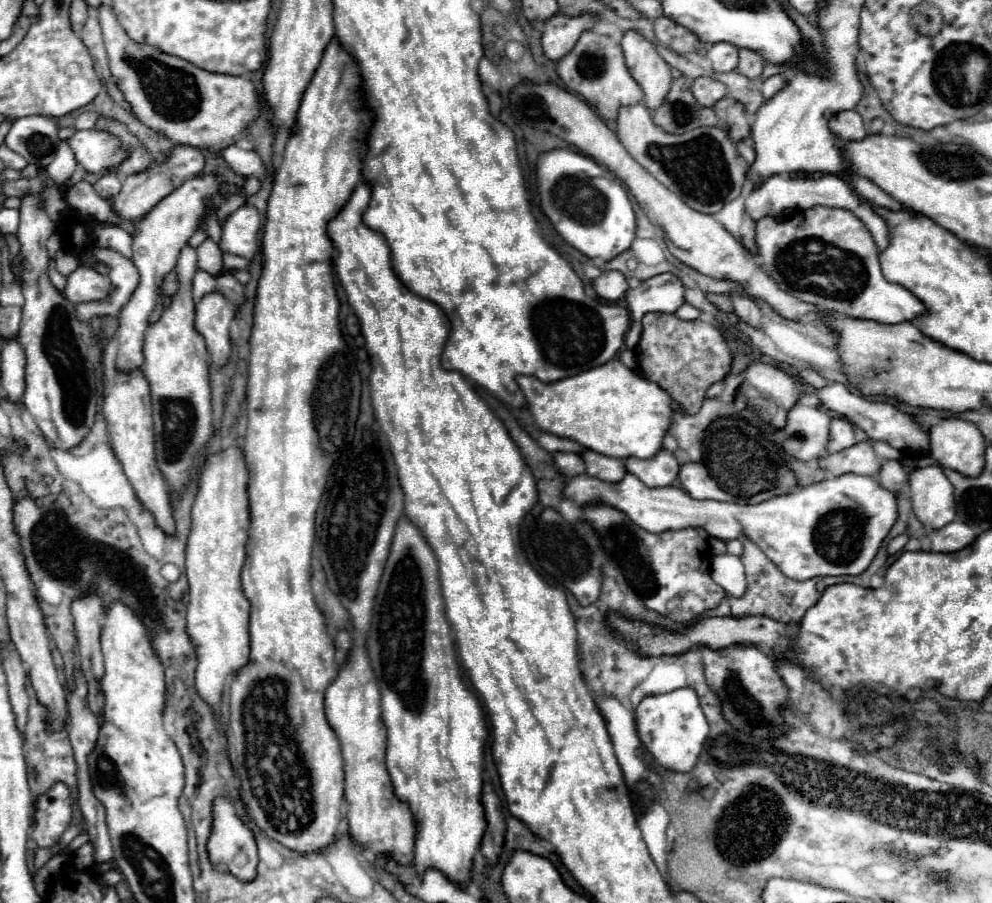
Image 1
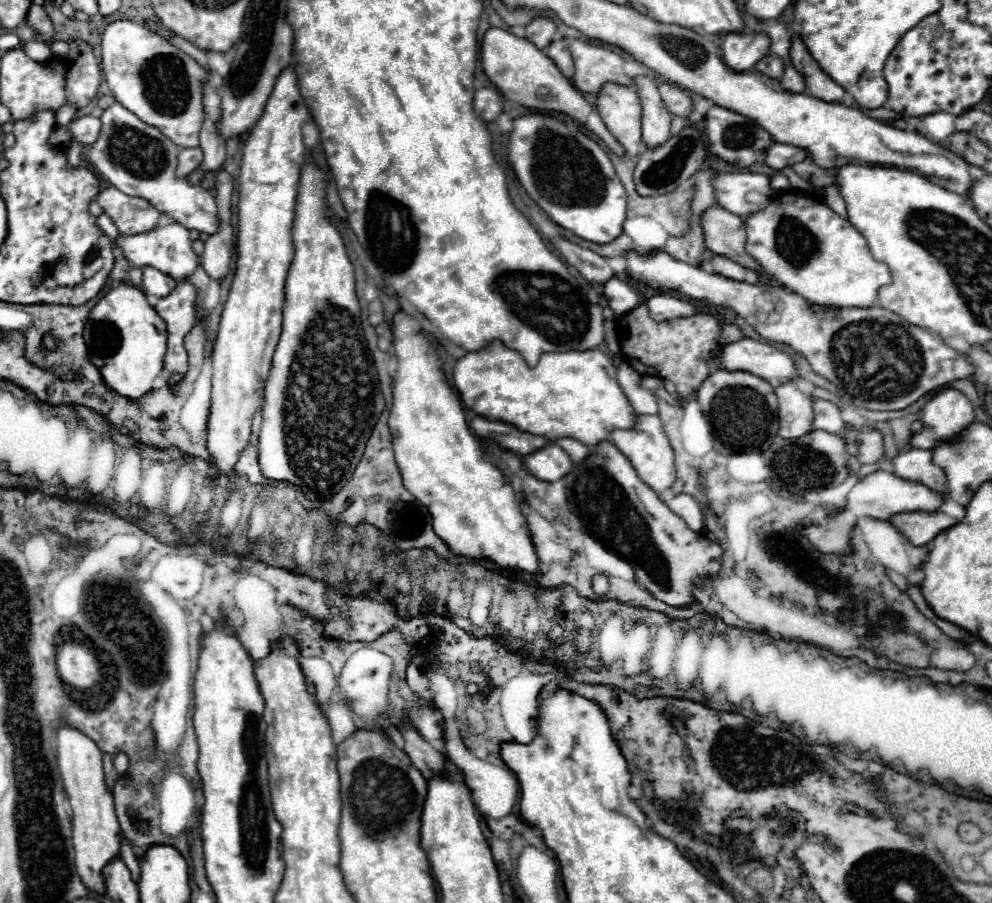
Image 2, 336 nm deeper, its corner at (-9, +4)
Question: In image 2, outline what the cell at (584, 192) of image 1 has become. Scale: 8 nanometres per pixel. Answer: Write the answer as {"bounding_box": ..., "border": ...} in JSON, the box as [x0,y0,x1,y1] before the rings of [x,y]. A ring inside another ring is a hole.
{"bounding_box":[508,111,626,243],"border":[[[530,111],[514,119],[508,157],[524,191],[560,227],[594,243],[610,243],[622,233],[626,219],[624,187],[604,149],[576,125],[550,113]]]}

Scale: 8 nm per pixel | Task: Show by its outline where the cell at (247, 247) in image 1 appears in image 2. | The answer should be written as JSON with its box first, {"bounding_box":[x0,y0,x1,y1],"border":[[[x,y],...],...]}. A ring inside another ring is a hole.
{"bounding_box":[90,103,218,235],"border":[[[114,103],[102,113],[102,131],[90,149],[90,163],[96,167],[100,177],[122,193],[150,201],[150,205],[160,213],[170,215],[186,229],[212,235],[218,229],[214,197],[200,185],[192,185],[188,179],[178,179],[178,153],[180,149],[156,127],[142,123],[134,113],[124,109],[120,103]]]}

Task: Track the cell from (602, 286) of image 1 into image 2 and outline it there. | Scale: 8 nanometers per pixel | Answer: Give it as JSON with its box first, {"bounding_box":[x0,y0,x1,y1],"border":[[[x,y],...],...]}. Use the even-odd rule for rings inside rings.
{"bounding_box":[550,237,614,283],"border":[[[554,237],[550,241],[554,245],[556,251],[560,251],[562,259],[576,267],[580,271],[580,275],[590,281],[590,283],[606,283],[610,277],[614,277],[614,271],[610,269],[610,265],[606,263],[606,259],[590,249],[584,249],[564,237]]]}

